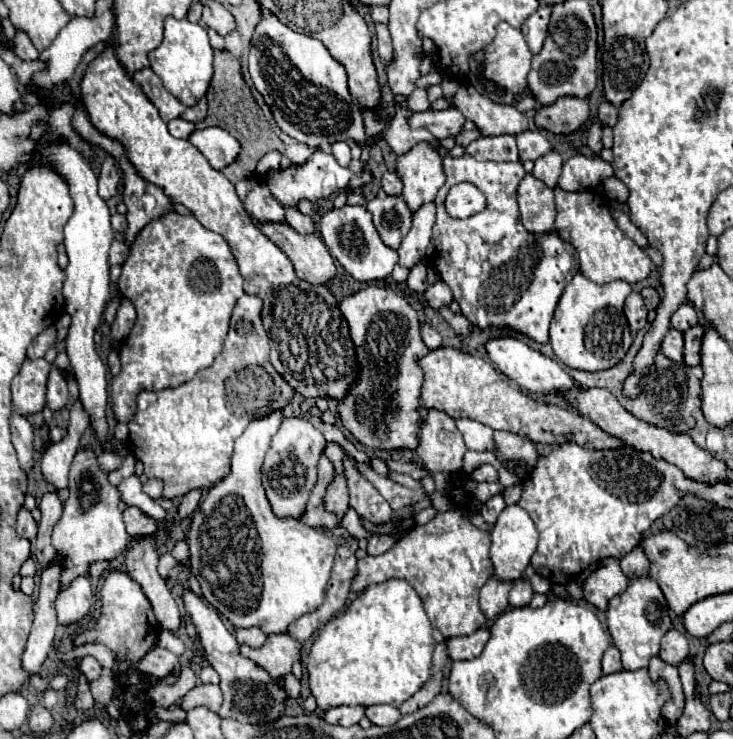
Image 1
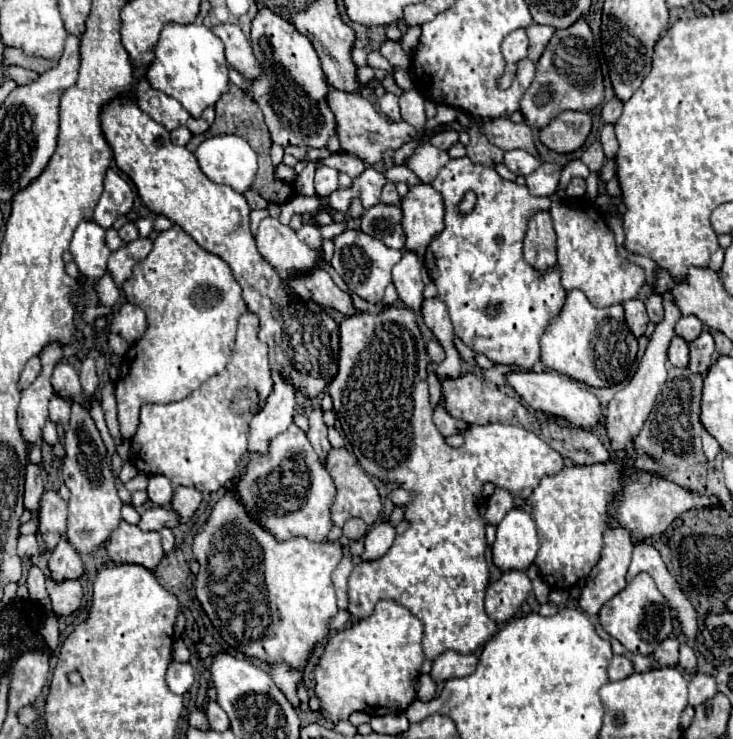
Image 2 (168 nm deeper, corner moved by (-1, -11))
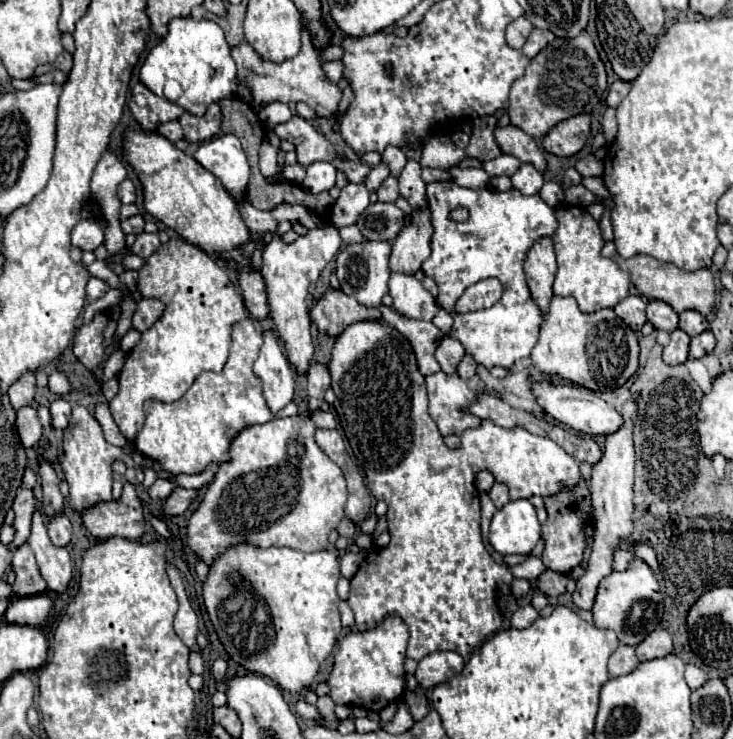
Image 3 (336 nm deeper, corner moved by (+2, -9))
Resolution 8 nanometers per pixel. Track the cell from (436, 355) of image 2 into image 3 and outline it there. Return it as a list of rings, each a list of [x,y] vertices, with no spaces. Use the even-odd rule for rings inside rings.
[[[444,337],[436,349],[436,361],[440,363],[442,371],[446,375],[454,375],[460,359],[466,355],[460,341],[454,341],[452,337]]]

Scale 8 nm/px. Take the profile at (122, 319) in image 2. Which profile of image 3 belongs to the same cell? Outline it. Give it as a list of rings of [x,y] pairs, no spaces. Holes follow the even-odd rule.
[[[142,299],[132,317],[132,327],[138,329],[140,333],[144,333],[146,329],[152,327],[152,323],[156,323],[160,319],[164,309],[166,309],[166,305],[162,305],[162,301],[158,301],[158,299]]]

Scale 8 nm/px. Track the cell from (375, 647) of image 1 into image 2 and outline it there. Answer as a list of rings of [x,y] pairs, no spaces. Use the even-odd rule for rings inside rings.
[[[383,599],[375,605],[373,613],[365,619],[359,619],[349,629],[337,631],[329,637],[319,663],[315,665],[315,695],[321,701],[319,713],[333,723],[349,719],[353,711],[363,711],[367,715],[397,715],[407,711],[407,707],[415,701],[415,685],[421,673],[421,665],[425,661],[423,655],[423,623],[401,603],[393,599]]]

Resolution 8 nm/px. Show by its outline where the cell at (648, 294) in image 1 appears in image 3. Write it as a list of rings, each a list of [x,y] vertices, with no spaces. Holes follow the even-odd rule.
[[[652,299],[646,307],[646,317],[656,329],[664,329],[668,333],[678,329],[678,313],[664,301]]]

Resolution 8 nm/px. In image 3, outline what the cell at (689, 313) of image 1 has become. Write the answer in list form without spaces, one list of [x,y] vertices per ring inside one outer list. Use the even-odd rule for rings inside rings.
[[[682,311],[680,313],[680,329],[686,331],[690,337],[694,337],[694,335],[700,335],[702,331],[710,329],[710,323],[698,311]]]

